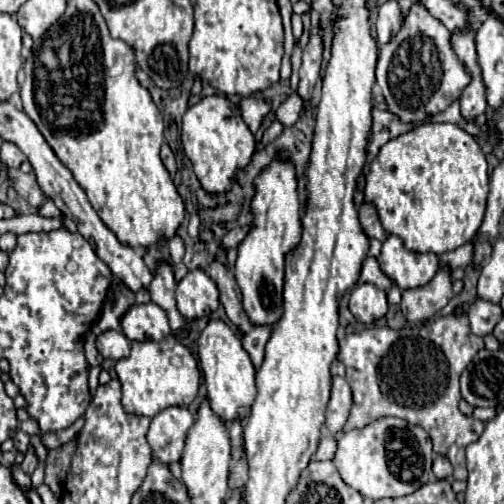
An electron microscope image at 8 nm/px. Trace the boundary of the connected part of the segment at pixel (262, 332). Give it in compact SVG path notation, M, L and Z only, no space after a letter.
M254 327L244 339L242 339L242 345L246 349L246 353L250 355L254 367L260 367L262 359L264 359L264 347L270 339L270 327Z

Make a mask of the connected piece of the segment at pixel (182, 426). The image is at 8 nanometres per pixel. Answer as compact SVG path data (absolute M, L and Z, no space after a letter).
M168 407L160 411L160 415L154 415L146 437L152 455L166 465L180 461L186 433L192 427L192 423L194 417L186 407Z

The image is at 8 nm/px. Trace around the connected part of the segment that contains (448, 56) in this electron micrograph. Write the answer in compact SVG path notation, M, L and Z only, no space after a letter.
M420 1L412 3L408 15L402 19L400 31L388 43L380 45L376 79L388 109L402 121L424 121L444 111L470 83L464 63L460 63L458 55L452 51L450 31L446 31Z

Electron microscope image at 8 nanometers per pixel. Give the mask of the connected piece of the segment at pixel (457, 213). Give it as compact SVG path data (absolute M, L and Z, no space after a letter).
M424 123L380 147L380 153L370 165L364 193L366 201L376 205L386 233L398 235L406 249L442 255L470 241L480 229L488 197L488 163L476 139L462 127L454 123Z

